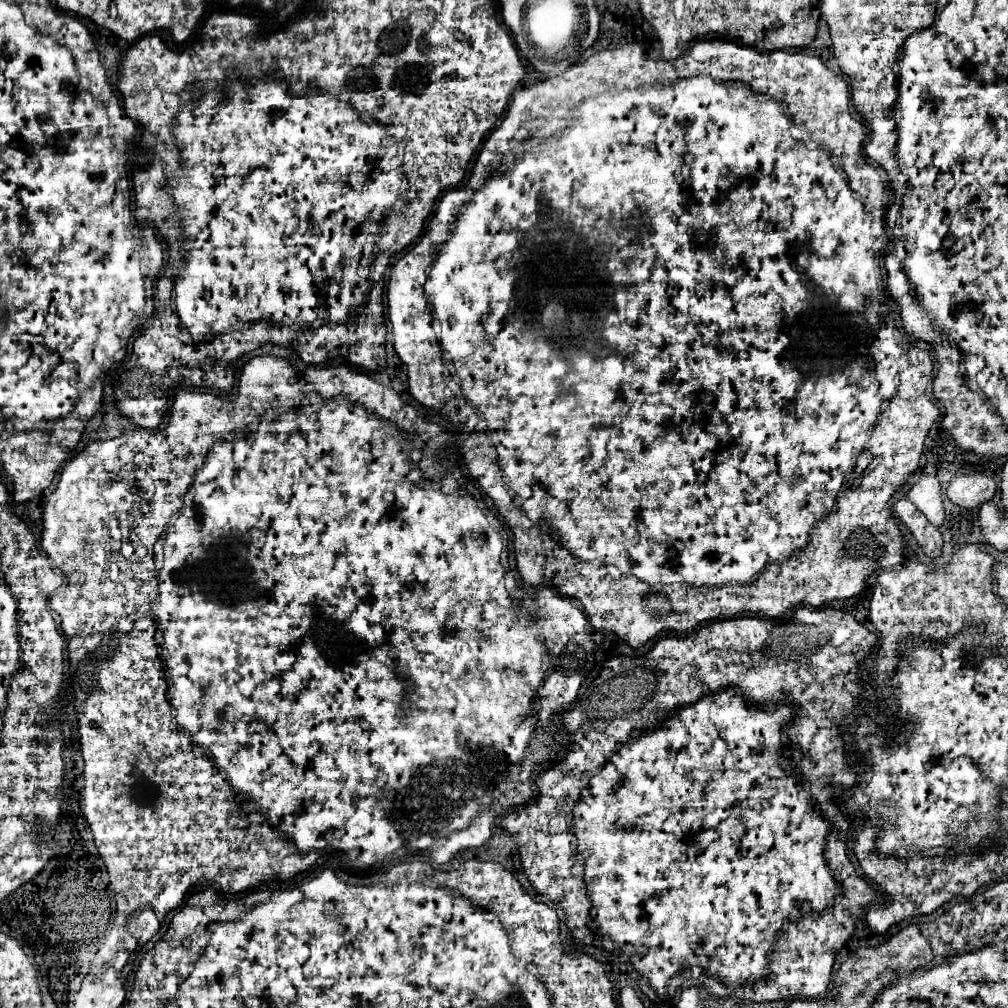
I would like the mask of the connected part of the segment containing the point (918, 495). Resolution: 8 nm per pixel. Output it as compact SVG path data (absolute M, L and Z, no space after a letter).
M923 476L917 484L911 486L907 498L927 516L931 524L937 528L943 524L945 508L941 502L941 484L935 476Z

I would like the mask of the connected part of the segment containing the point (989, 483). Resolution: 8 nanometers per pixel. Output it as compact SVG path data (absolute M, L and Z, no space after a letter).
M955 474L949 488L947 496L955 506L961 508L979 508L983 502L991 500L997 492L997 484L993 478L985 474Z

